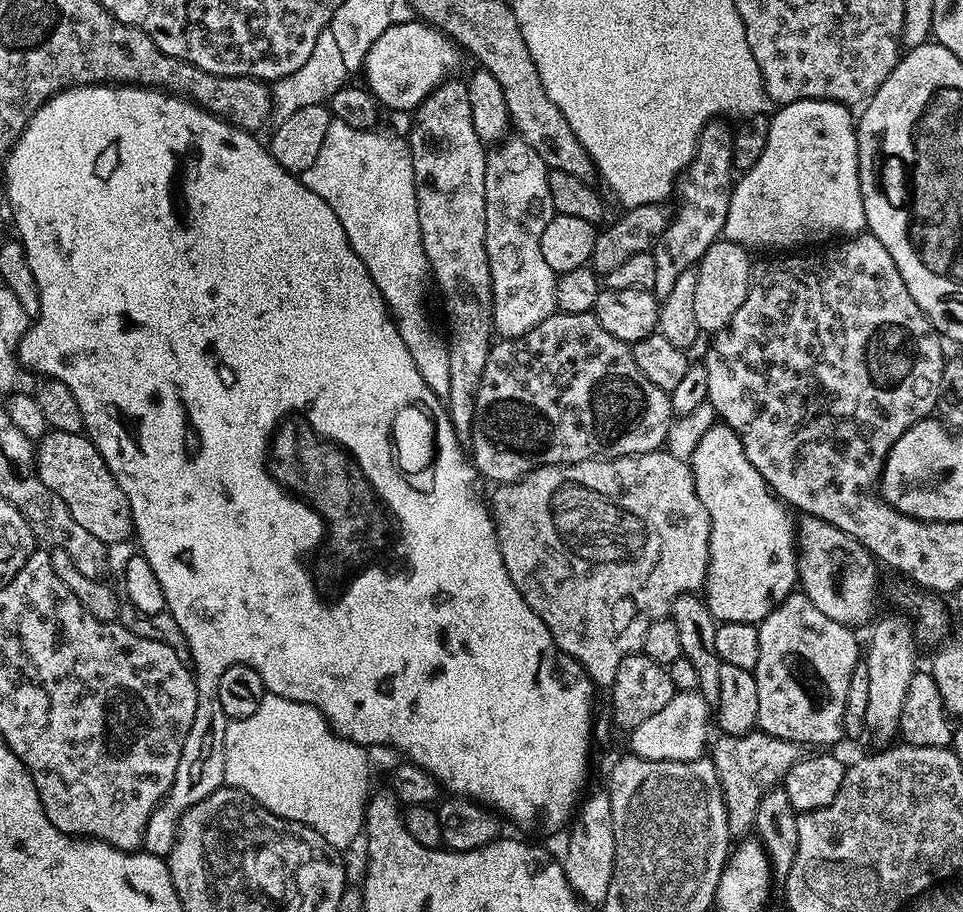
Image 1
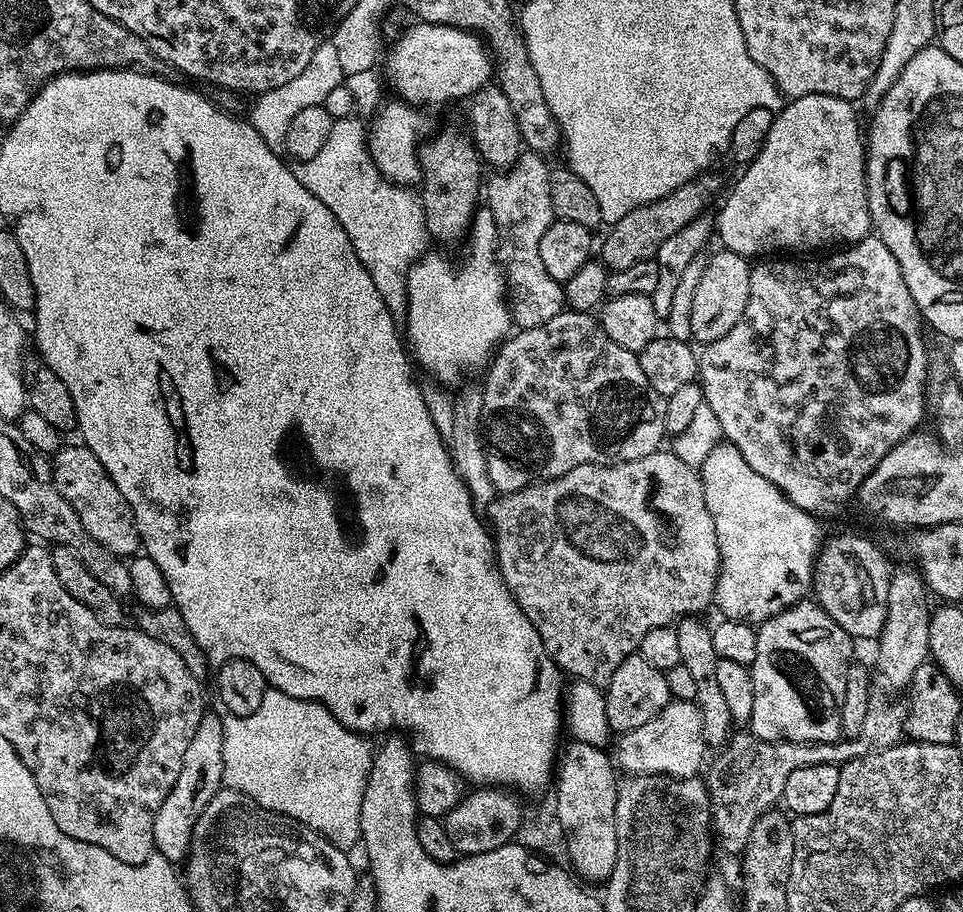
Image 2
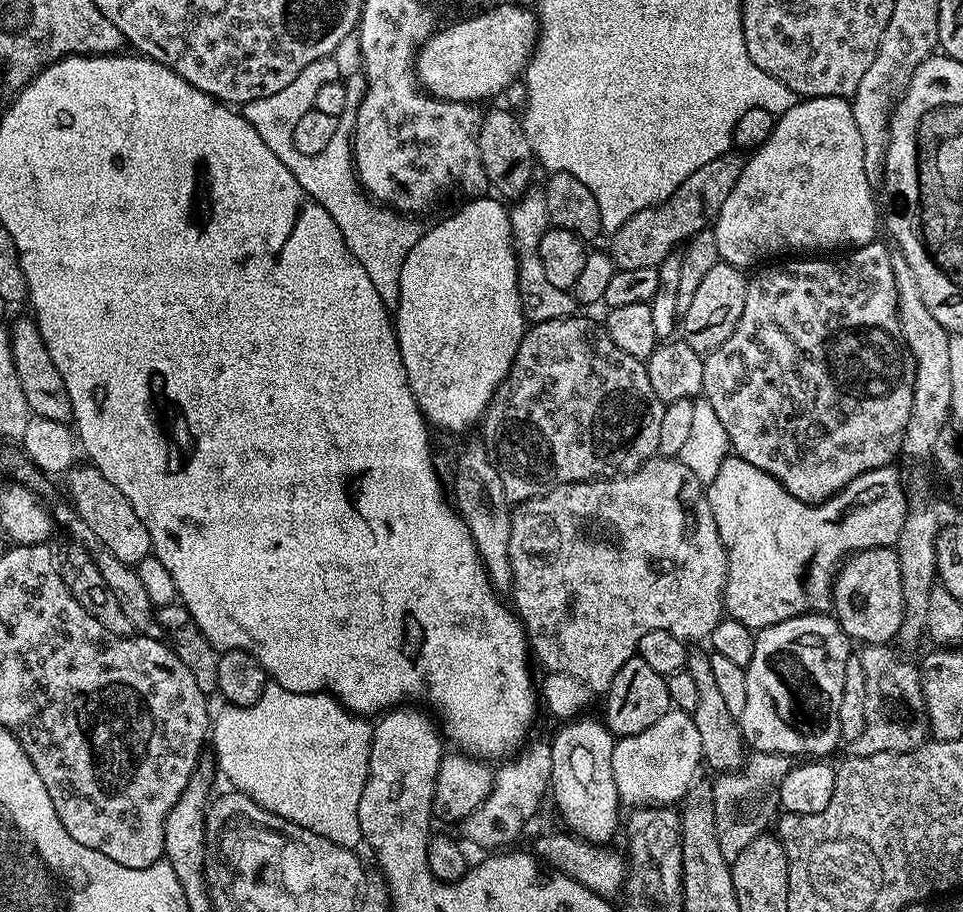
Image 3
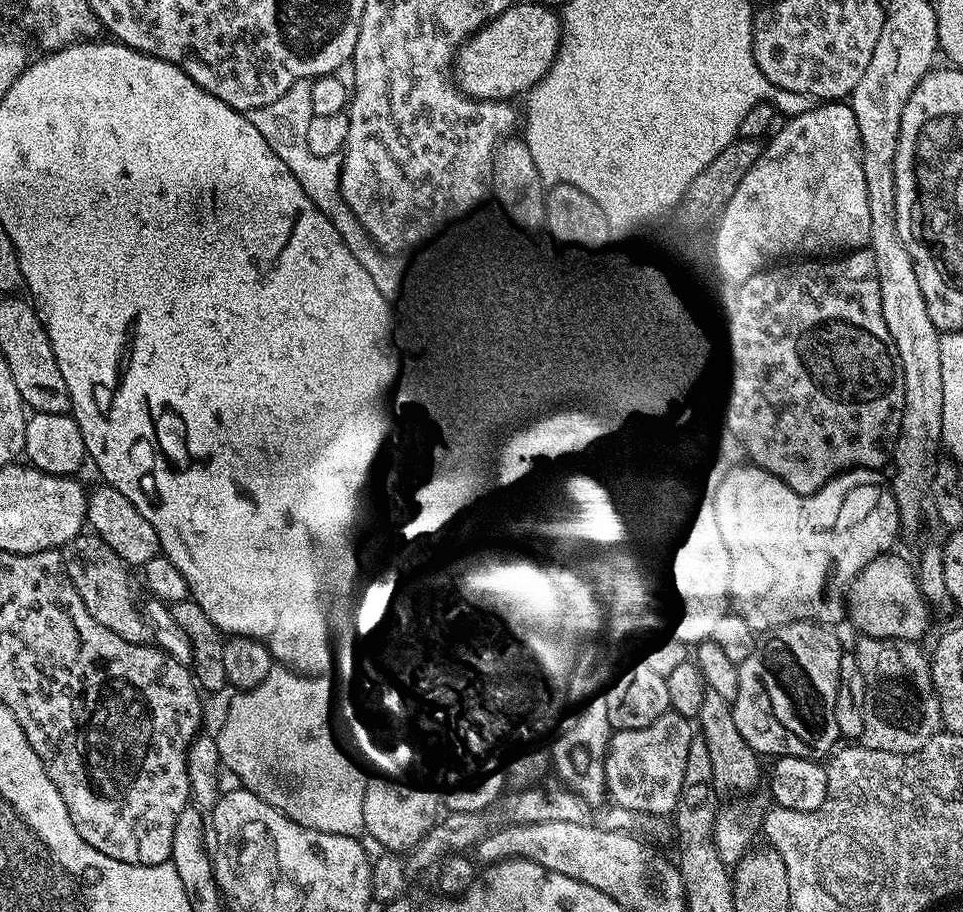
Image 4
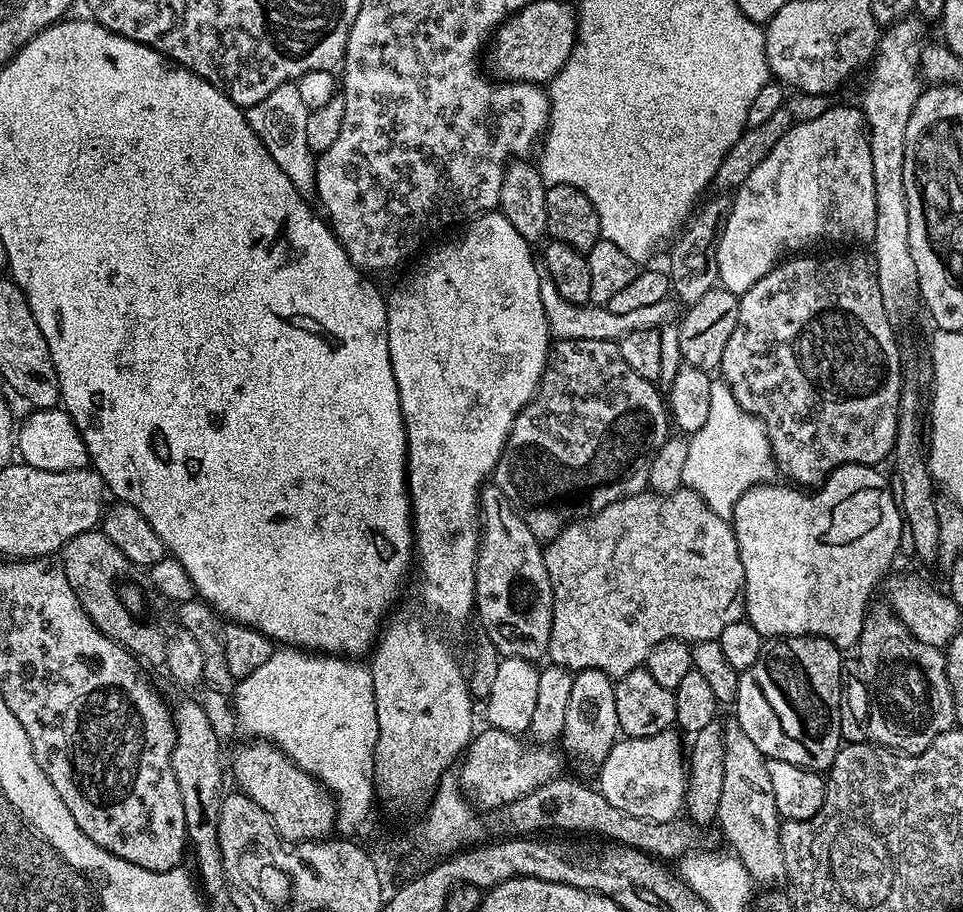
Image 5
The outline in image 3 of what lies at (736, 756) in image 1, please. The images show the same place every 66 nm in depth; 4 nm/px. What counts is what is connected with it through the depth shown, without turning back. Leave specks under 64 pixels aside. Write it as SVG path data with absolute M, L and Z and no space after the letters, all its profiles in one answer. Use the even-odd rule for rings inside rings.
M870 644L859 653L866 674L866 730L862 738L851 741L851 755L909 752L929 739L920 669L915 663L899 660L890 649L888 644ZM753 751L736 771L717 775L716 781L711 781L718 846L722 846L722 854L729 862L738 858L754 838L769 831L768 819L772 815L775 817L780 808L782 778L786 778L793 766L793 757L777 752Z

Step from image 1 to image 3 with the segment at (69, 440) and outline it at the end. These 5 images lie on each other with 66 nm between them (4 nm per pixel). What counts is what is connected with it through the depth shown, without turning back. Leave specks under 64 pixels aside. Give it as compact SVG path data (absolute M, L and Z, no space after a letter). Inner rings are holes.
M84 462L81 468L73 466L67 469L66 476L69 496L67 499L82 518L82 522L86 522L90 530L94 530L94 534L106 546L106 550L114 554L114 558L133 566L141 564L150 555L152 543L142 518L134 514L134 506L130 506L126 494L122 494L122 490L118 490L114 482L110 482L88 462Z

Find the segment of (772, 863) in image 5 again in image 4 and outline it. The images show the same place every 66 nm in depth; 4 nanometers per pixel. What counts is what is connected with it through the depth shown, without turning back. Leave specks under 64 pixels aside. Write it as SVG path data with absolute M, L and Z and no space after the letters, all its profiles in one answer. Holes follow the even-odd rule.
M708 691L706 702L698 717L698 732L710 750L710 764L714 766L712 784L717 793L728 795L728 798L744 798L757 791L760 784L761 757L752 749L750 742L742 738L738 722L734 722L732 704L718 694ZM700 724L700 728L699 728Z

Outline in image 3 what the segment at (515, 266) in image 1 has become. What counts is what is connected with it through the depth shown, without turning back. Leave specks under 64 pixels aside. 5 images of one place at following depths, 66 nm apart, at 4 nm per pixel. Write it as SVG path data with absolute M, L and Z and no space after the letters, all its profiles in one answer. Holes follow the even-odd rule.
M528 190L511 205L512 246L516 250L516 273L520 287L520 301L524 307L524 315L532 324L541 324L544 320L557 320L563 316L573 315L574 296L571 291L558 290L546 279L546 270L542 270L542 258L537 246L542 242L542 234L549 228L550 221L543 191Z

